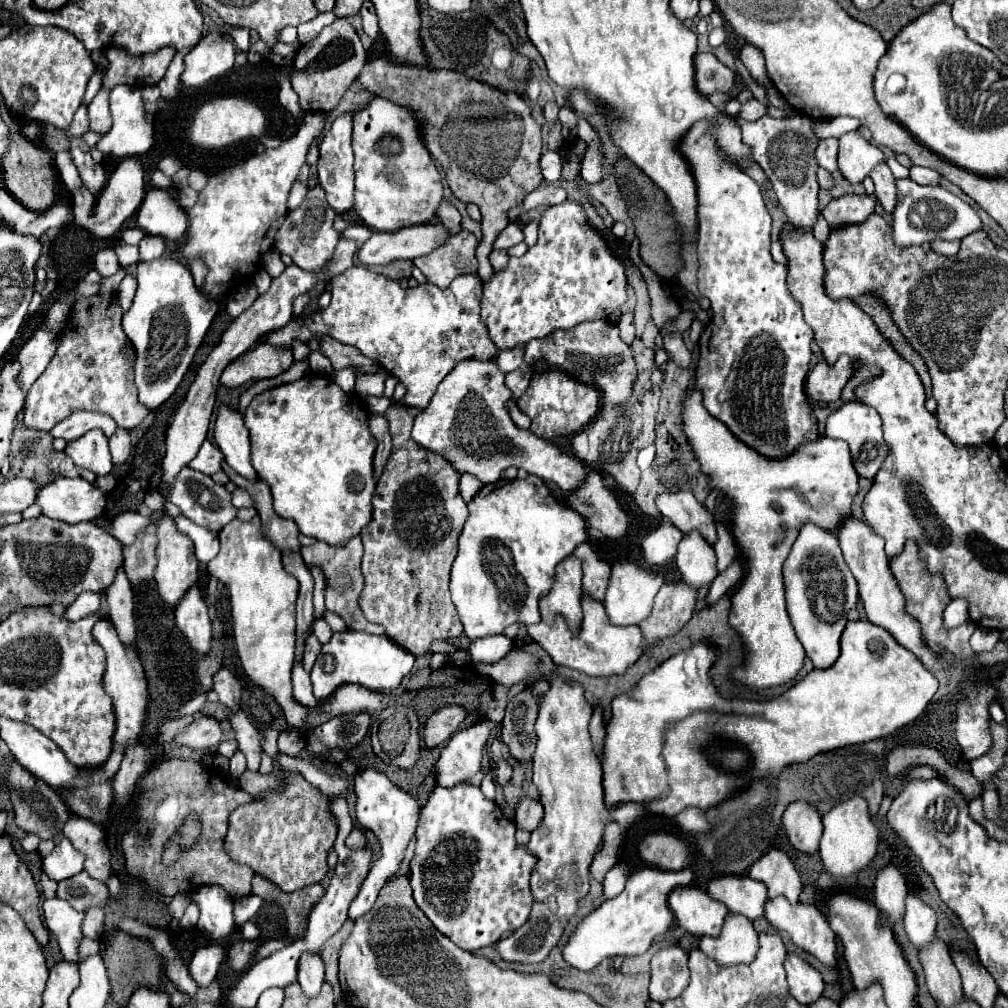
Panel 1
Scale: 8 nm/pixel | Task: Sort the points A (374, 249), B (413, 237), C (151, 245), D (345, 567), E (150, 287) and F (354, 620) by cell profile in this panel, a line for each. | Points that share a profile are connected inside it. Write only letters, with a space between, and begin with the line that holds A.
A B
C
D F
E

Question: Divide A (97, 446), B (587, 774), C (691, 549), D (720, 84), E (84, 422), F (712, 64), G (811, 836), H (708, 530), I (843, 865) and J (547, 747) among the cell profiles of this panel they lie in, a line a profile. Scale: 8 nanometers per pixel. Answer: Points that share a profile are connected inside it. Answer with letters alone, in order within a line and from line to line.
A
B J
C
D F
E
G
H
I

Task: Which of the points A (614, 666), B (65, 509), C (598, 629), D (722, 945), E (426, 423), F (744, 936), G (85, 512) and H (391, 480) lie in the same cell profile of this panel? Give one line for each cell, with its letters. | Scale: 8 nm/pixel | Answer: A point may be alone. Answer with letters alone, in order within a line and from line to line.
A C
B G
D F
E
H

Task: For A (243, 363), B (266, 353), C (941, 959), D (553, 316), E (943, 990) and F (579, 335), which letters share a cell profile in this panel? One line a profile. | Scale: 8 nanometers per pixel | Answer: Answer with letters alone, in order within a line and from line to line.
A B
C E
D
F

